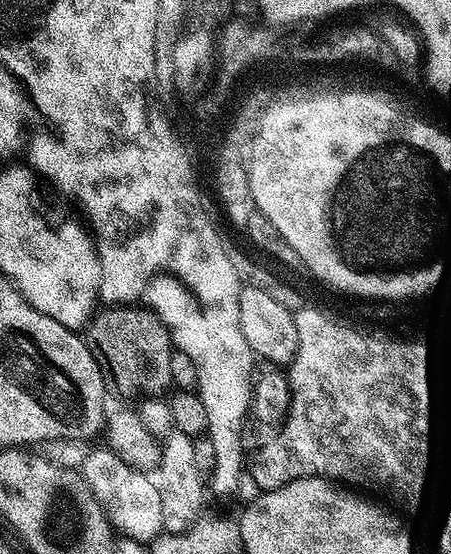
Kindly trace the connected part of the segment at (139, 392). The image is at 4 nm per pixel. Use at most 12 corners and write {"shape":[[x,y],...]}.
{"shape":[[110,305],[84,339],[109,390],[171,386],[170,330],[141,305]]}

